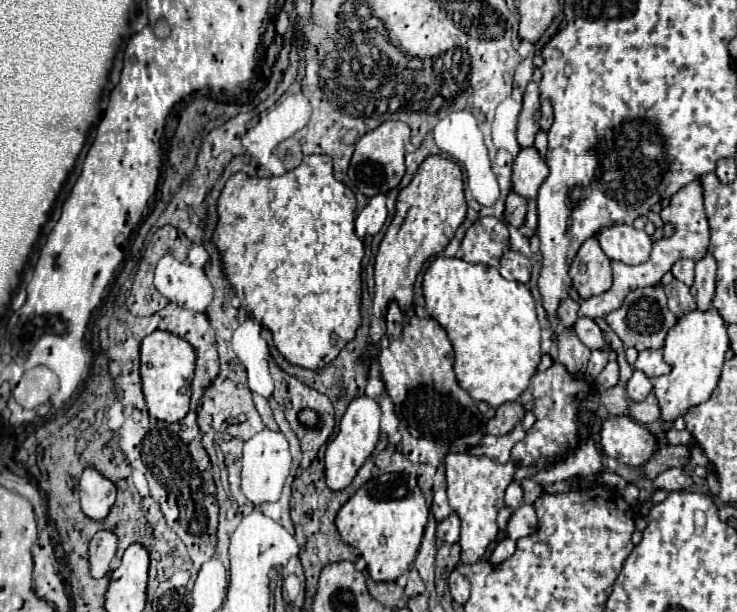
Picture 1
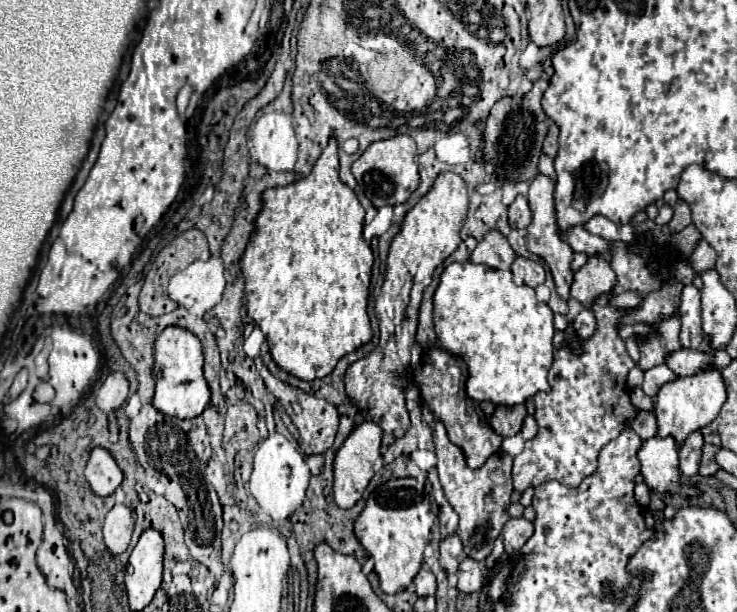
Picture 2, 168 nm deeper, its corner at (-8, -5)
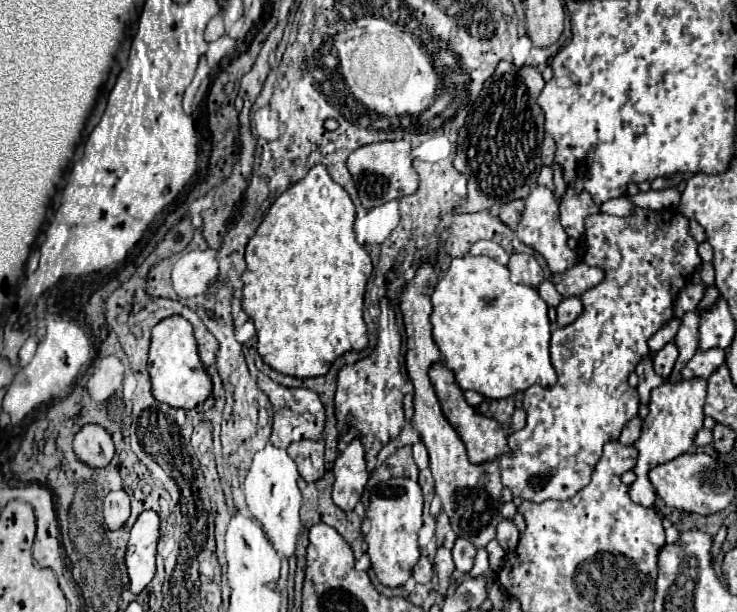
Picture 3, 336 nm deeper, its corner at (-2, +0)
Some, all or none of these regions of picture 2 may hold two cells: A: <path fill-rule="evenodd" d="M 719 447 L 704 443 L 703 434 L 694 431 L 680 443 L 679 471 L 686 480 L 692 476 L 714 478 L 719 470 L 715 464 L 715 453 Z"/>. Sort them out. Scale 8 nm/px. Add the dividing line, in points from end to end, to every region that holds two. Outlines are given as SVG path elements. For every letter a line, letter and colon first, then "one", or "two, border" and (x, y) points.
A: two, border (704, 443), (701, 446), (700, 459), (698, 461), (698, 474)

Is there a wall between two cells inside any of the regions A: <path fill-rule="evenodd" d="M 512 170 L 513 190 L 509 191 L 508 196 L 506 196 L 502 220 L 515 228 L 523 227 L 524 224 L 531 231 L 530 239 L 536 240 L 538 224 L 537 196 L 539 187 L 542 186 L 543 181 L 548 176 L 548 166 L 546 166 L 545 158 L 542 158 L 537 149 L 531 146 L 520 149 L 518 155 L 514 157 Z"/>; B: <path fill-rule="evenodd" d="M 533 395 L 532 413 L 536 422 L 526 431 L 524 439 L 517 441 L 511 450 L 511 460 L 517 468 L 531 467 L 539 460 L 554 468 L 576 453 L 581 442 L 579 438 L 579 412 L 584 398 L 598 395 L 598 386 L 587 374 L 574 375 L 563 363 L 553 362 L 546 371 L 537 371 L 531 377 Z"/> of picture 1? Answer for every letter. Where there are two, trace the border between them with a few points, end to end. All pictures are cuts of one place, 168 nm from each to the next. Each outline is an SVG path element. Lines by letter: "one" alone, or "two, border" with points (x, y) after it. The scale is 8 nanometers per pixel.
A: two, border (513, 190), (526, 200), (524, 223)
B: one

